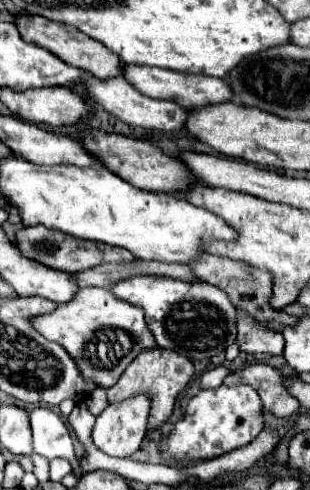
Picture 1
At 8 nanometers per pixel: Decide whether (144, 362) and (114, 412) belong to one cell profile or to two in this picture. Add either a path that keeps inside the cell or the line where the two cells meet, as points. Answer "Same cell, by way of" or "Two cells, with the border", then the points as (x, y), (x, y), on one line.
Two cells, with the border (110, 402), (121, 402), (124, 401), (127, 397), (137, 396), (138, 394), (148, 396), (148, 398), (150, 399), (150, 417), (148, 422), (148, 430)

